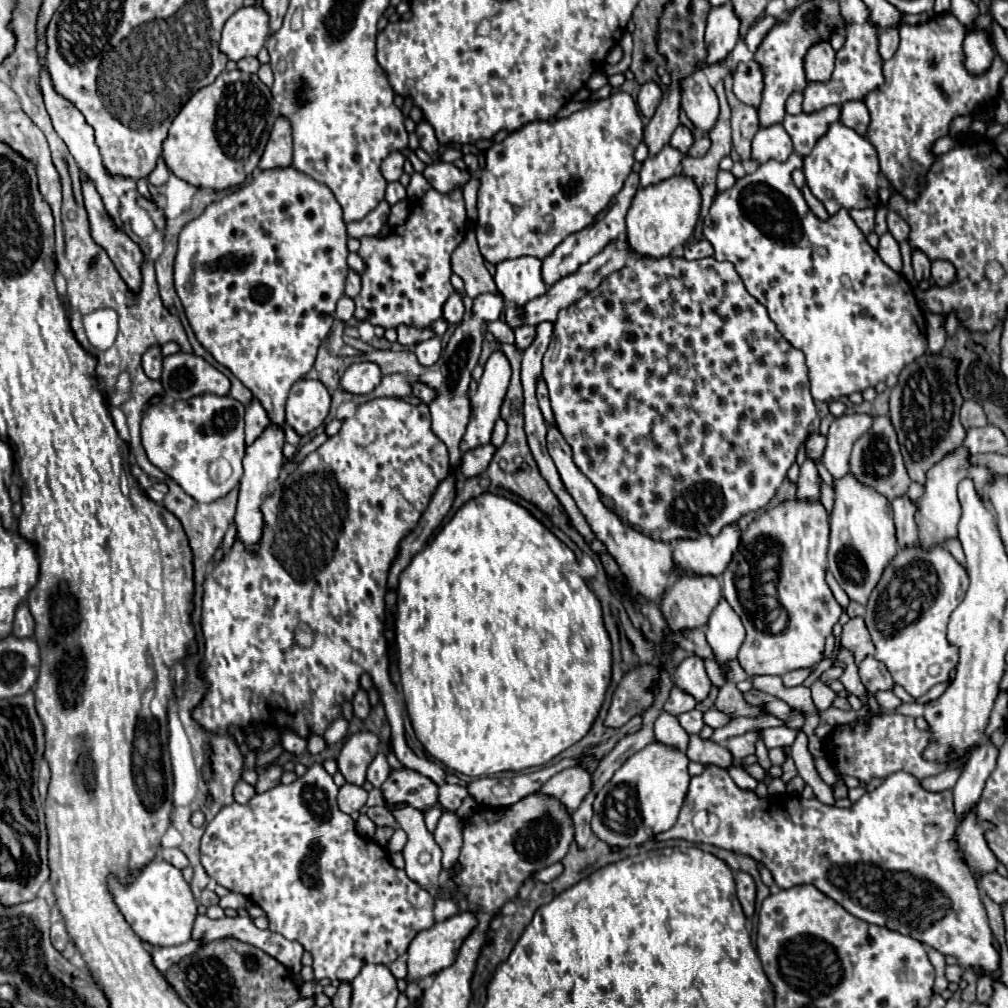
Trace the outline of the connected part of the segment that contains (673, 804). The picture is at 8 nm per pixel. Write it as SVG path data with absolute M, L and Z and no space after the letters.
M650 742L630 756L594 800L594 834L612 846L638 846L674 826L684 804L690 774L688 756L674 746Z

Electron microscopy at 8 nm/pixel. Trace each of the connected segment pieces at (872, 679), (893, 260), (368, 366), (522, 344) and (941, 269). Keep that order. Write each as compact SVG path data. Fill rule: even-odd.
M866 656L858 664L858 674L862 678L862 684L868 688L868 692L892 690L892 686L894 686L892 674L886 670L886 664L876 660L874 656Z
M890 232L880 236L880 246L878 246L878 254L880 258L894 270L894 272L902 272L902 258L900 258L900 248L898 242L892 238Z
M362 362L362 364L352 364L344 372L340 388L350 394L368 394L380 384L380 380L382 380L380 368L372 362Z
M520 326L518 330L514 330L514 336L516 336L516 348L526 350L536 338L536 326Z
M946 260L932 262L932 280L936 282L936 286L950 286L956 276L958 272L954 270L952 262L946 262Z

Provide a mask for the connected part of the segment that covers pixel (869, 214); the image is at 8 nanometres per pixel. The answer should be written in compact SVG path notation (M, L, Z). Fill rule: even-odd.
M866 208L866 210L850 210L852 220L856 222L856 226L862 230L862 234L870 234L874 232L874 210Z

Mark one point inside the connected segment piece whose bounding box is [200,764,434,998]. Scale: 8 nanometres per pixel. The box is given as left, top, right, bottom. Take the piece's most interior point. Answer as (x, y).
(290, 850)

